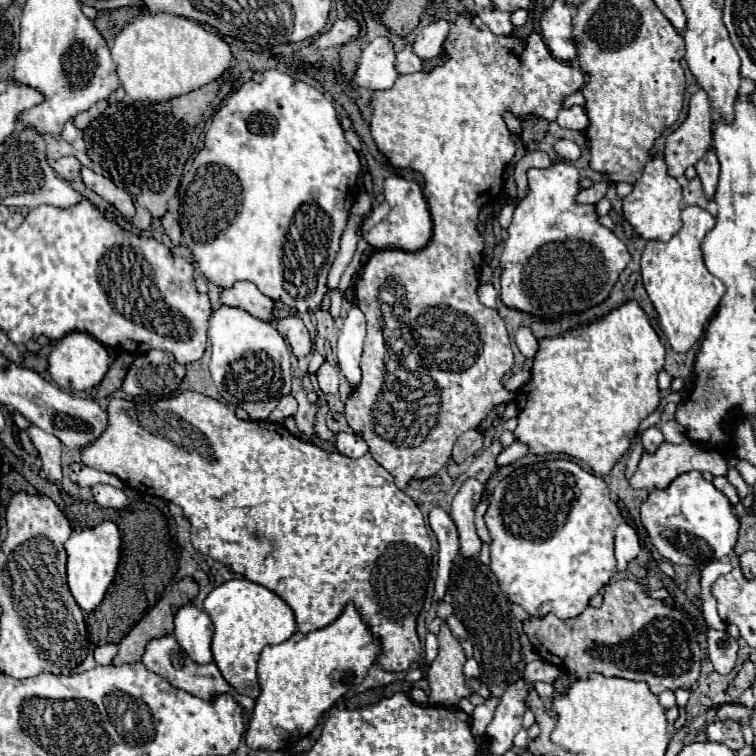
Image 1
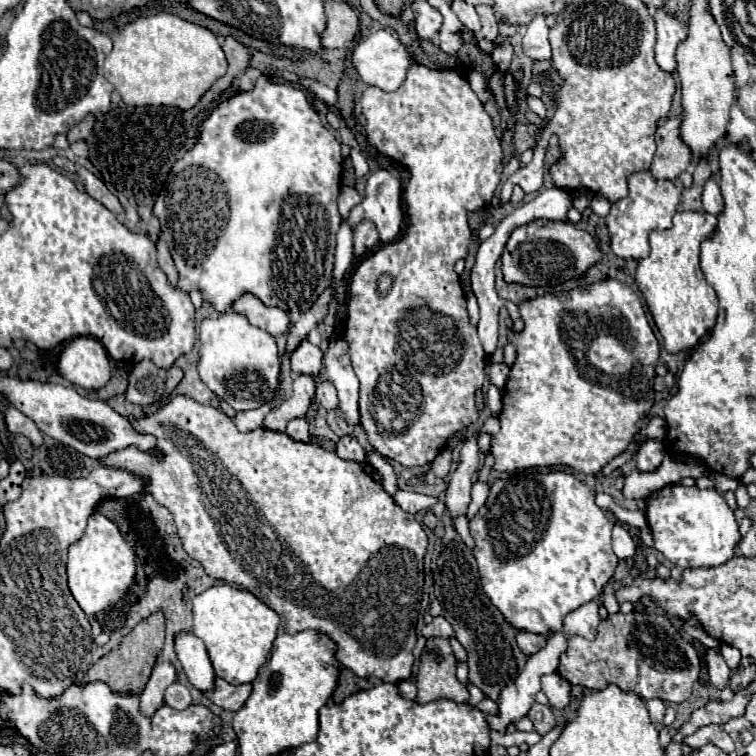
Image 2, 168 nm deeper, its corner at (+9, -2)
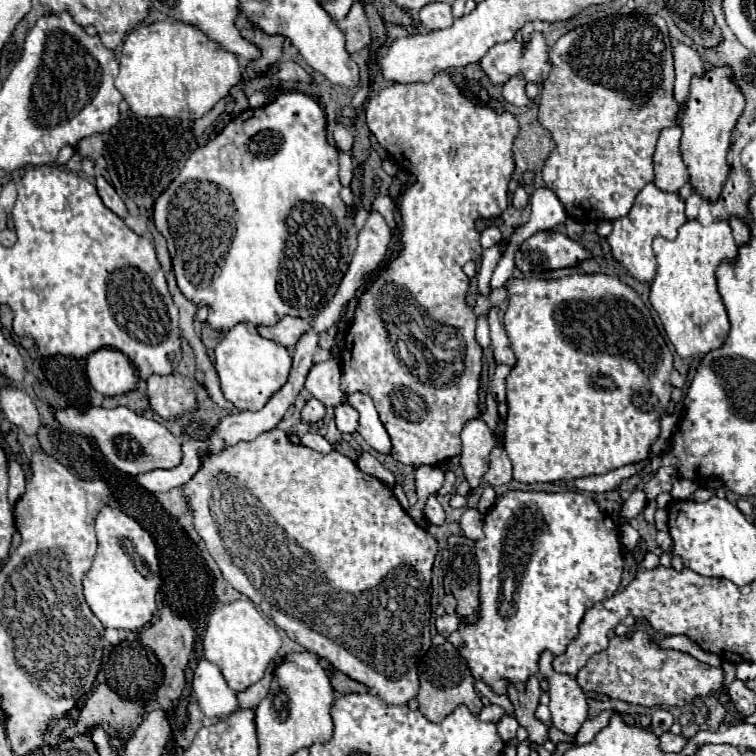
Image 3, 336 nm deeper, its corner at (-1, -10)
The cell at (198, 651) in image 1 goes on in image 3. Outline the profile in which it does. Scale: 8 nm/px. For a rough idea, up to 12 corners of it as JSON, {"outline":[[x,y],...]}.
{"outline":[[200,660],[194,698],[208,718],[238,710],[218,666]]}

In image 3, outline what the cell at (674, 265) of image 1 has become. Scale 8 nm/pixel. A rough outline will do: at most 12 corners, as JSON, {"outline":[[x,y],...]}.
{"outline":[[730,224],[656,238],[650,302],[678,356],[720,348],[730,322],[716,268]]}

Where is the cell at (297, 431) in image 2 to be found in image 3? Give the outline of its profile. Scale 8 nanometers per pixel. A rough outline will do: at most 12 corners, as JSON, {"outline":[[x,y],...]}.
{"outline":[[312,434],[302,436],[302,444],[328,454],[334,450],[324,436]]}

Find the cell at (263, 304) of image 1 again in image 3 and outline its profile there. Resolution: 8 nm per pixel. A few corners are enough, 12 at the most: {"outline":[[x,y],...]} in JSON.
{"outline":[[284,316],[274,326],[258,326],[258,334],[292,350],[310,322]]}

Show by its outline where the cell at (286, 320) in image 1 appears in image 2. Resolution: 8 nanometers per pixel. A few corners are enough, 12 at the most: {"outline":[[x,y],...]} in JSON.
{"outline":[[302,340],[290,354],[292,372],[316,376],[322,366],[318,346]]}

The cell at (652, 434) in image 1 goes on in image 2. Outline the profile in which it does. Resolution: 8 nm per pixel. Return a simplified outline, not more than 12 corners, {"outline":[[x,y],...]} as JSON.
{"outline":[[646,440],[636,454],[638,470],[656,470],[666,450],[658,440]]}

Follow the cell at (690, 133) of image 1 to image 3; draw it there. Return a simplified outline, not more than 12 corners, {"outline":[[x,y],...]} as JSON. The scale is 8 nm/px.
{"outline":[[682,128],[662,130],[654,184],[678,192],[688,182],[680,158]]}

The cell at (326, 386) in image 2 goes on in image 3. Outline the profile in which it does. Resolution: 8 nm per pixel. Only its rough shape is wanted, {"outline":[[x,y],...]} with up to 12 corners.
{"outline":[[350,404],[336,408],[340,432],[358,430],[358,412]]}

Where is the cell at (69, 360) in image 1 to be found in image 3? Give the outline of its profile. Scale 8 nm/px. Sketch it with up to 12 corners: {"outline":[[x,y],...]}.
{"outline":[[112,348],[86,358],[90,386],[104,396],[138,388],[132,362]]}

